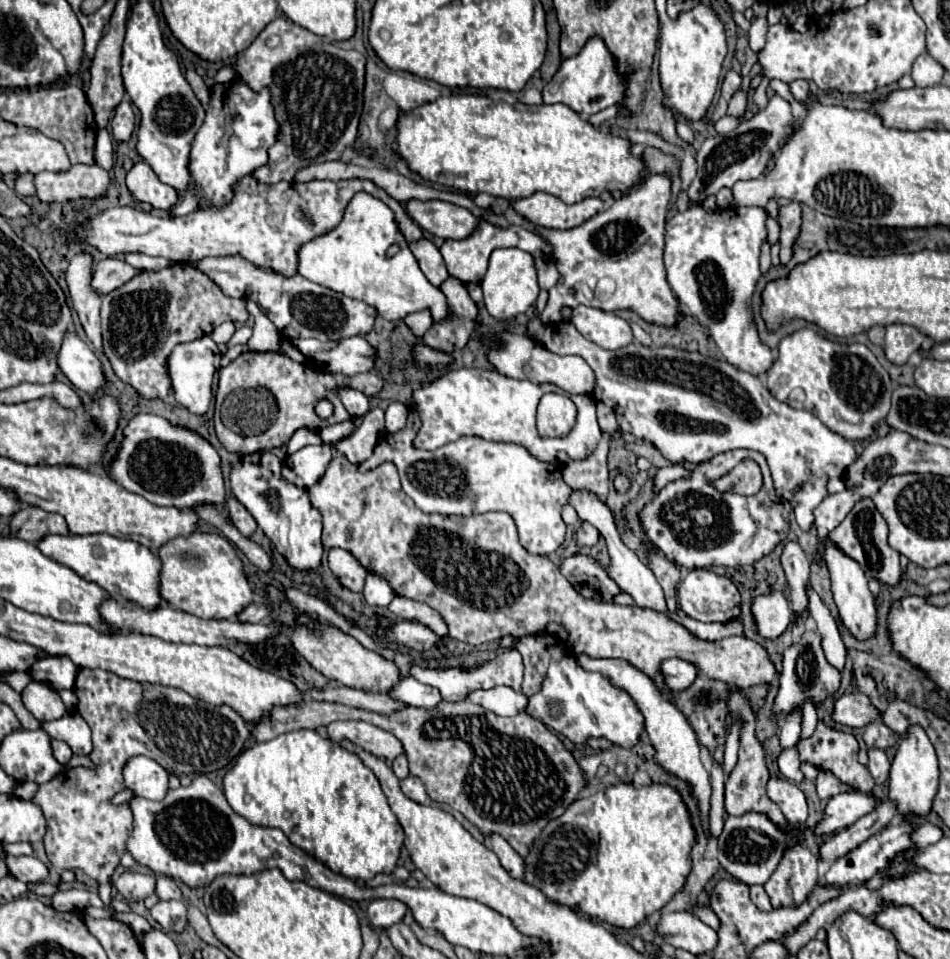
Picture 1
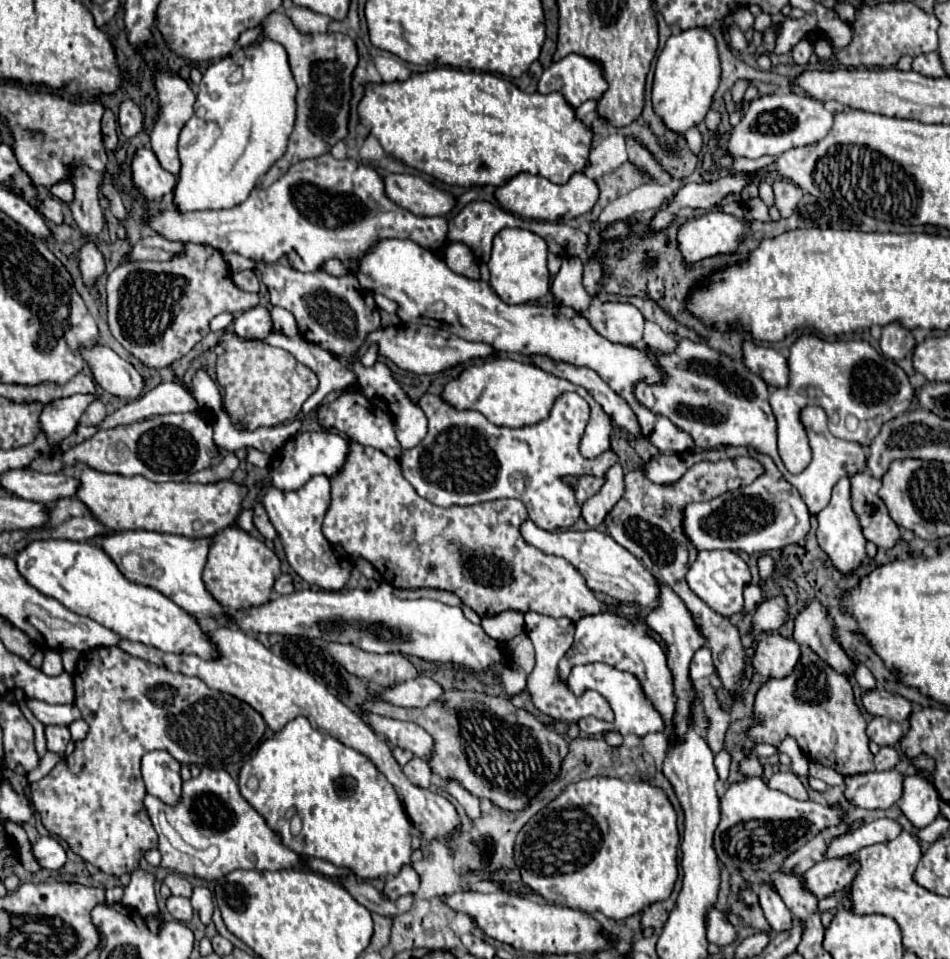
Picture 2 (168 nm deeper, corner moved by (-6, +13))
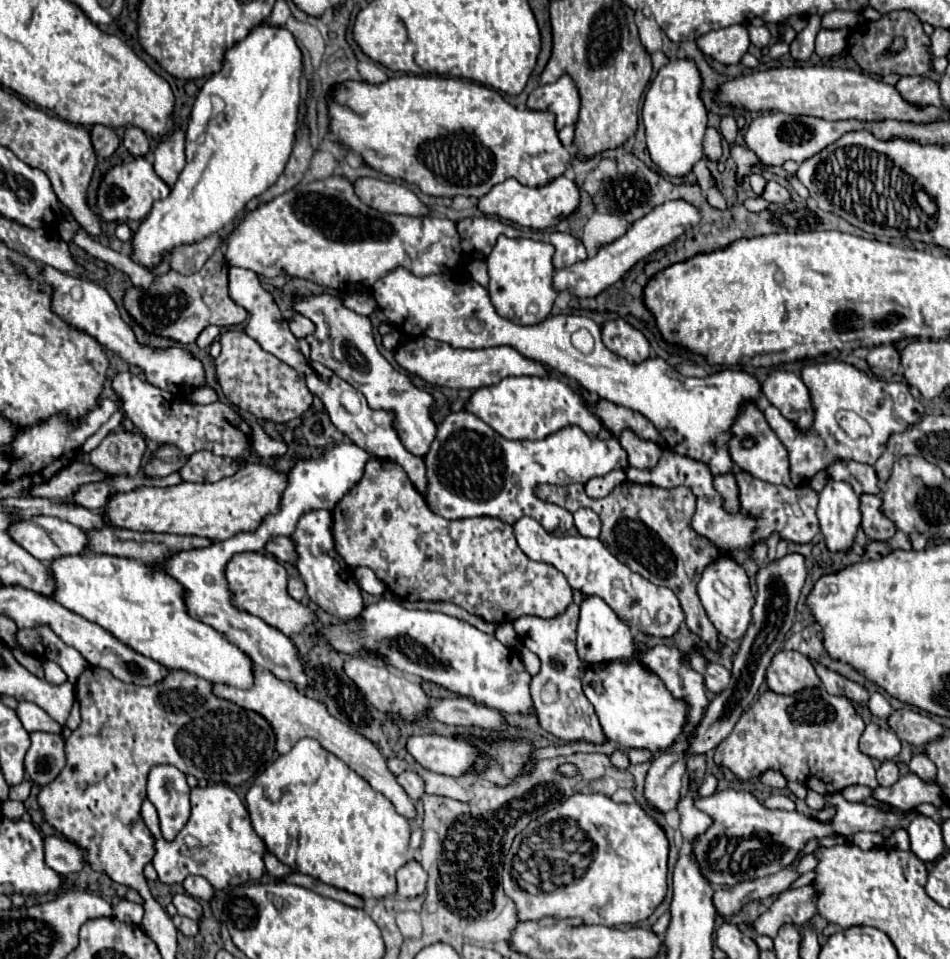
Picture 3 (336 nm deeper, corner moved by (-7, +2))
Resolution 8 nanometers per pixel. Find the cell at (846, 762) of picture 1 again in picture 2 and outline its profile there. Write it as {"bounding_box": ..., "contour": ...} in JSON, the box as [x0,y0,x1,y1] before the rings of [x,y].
{"bounding_box":[749,646,875,776],"contour":[[[801,646],[801,660],[787,678],[773,678],[757,692],[755,716],[761,720],[749,730],[755,742],[779,746],[785,736],[793,736],[809,760],[835,768],[843,776],[875,770],[865,734],[867,722],[853,702],[847,676],[831,670],[809,646]]]}

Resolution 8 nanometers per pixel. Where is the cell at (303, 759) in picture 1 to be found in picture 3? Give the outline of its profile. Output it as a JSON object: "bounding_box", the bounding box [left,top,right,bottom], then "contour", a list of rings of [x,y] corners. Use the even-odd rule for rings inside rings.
{"bounding_box":[246,739,410,899],"contour":[[[300,739],[290,753],[280,755],[276,761],[266,765],[265,769],[255,776],[252,787],[246,795],[248,813],[254,825],[254,831],[262,837],[266,849],[276,855],[282,863],[296,867],[294,871],[320,879],[336,889],[344,889],[362,899],[382,899],[396,893],[396,871],[410,859],[408,839],[410,825],[402,817],[390,799],[374,791],[368,781],[356,775],[344,761],[328,753],[314,739]],[[290,789],[290,791],[284,791]],[[290,837],[288,847],[282,849],[282,841]]]}

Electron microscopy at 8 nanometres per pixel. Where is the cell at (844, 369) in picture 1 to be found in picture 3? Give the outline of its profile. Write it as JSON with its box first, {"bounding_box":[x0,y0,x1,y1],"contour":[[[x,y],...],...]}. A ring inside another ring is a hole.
{"bounding_box":[764,361,922,485],"contour":[[[842,361],[808,365],[802,369],[802,381],[810,389],[812,407],[816,413],[816,423],[808,433],[800,433],[792,421],[788,421],[786,417],[780,415],[778,409],[774,409],[774,407],[764,409],[764,417],[766,417],[768,425],[772,427],[772,431],[778,435],[778,439],[786,445],[786,449],[790,453],[790,479],[794,485],[808,483],[816,473],[820,473],[828,465],[842,461],[842,459],[852,459],[852,461],[874,465],[876,459],[884,453],[888,437],[892,433],[906,431],[910,425],[914,425],[922,417],[922,403],[918,403],[914,397],[906,399],[904,403],[900,401],[902,393],[904,393],[904,397],[910,397],[908,385],[868,377],[866,373],[862,373],[856,367],[842,363]],[[840,409],[854,411],[862,419],[866,419],[868,425],[872,427],[872,435],[862,437],[862,439],[850,439],[836,421],[836,413]]]}

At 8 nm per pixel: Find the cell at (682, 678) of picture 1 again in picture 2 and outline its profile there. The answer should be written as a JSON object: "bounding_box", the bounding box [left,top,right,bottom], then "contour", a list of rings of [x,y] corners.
{"bounding_box":[689,648,715,682],"contour":[[[699,648],[695,652],[695,658],[691,660],[689,674],[691,674],[691,680],[693,682],[715,674],[715,668],[713,668],[713,662],[711,662],[711,650],[709,648]]]}

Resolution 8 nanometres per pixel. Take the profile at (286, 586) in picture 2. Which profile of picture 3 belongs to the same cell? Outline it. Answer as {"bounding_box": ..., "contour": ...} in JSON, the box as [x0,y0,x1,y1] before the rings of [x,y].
{"bounding_box":[288,577,306,601],"contour":[[[290,577],[290,581],[288,581],[288,593],[290,593],[294,599],[298,599],[298,601],[306,595],[306,585],[302,583],[300,577]]]}

